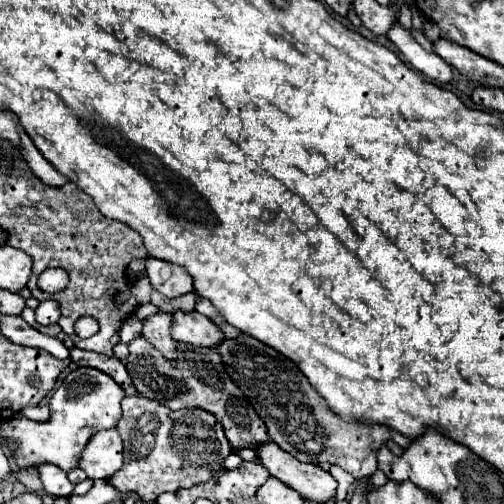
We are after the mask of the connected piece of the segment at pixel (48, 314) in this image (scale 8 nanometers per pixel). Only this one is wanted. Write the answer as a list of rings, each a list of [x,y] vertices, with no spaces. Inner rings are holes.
[[[42,301],[36,309],[36,321],[40,325],[52,325],[60,319],[60,305],[56,301]]]

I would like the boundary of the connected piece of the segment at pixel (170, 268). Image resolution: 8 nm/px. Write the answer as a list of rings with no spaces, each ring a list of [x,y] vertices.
[[[146,257],[144,263],[152,287],[158,289],[162,295],[178,297],[192,291],[192,277],[182,267],[156,257]]]

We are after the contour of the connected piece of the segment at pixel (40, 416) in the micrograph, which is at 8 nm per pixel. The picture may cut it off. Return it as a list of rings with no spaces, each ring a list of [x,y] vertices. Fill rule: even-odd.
[[[40,403],[38,408],[26,407],[20,411],[25,417],[35,421],[46,421],[50,417],[50,409],[46,403]]]

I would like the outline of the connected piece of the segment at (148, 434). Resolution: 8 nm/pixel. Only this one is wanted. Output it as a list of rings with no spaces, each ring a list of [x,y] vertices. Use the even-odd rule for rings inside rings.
[[[142,395],[122,401],[122,419],[116,429],[124,441],[124,465],[112,475],[110,483],[120,491],[138,491],[144,495],[144,503],[154,501],[166,491],[206,483],[206,479],[226,471],[222,463],[232,453],[220,423],[208,411],[168,411],[164,405]]]

